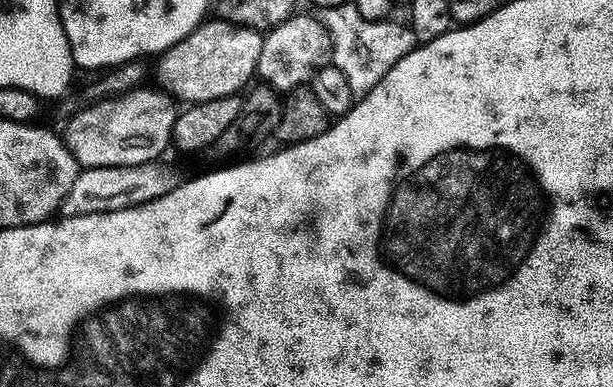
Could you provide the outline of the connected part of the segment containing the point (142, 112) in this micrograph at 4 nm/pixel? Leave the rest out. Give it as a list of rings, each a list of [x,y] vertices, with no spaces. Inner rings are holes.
[[[144,89],[129,90],[102,102],[86,104],[67,124],[64,141],[79,167],[135,166],[161,159],[162,153],[171,149],[179,103],[165,89]]]

